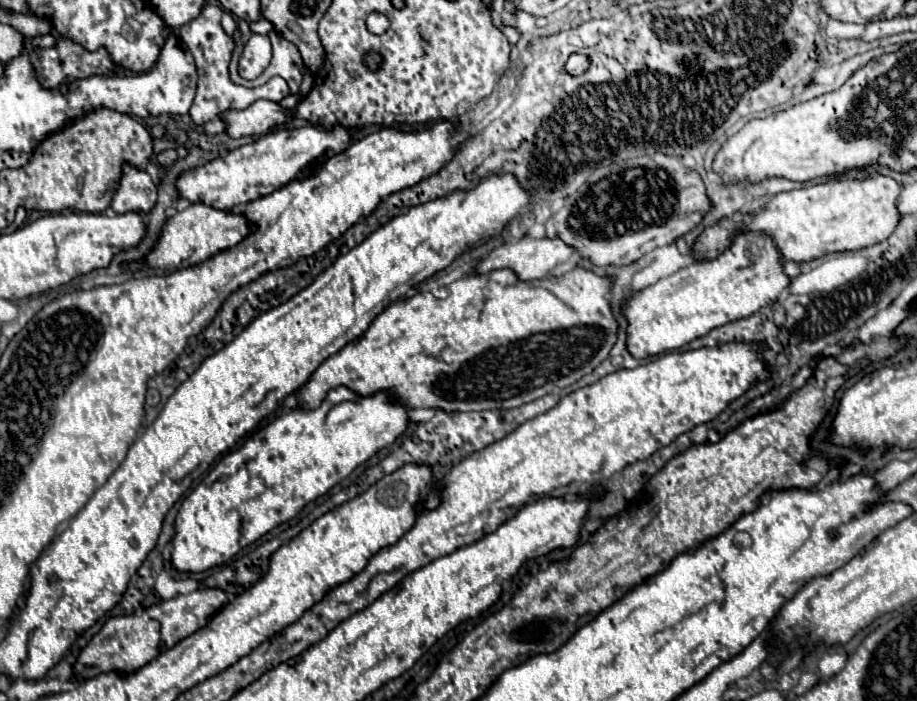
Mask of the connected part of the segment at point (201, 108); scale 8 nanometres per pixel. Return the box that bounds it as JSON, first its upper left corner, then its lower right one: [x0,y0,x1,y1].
[180,5,288,125]

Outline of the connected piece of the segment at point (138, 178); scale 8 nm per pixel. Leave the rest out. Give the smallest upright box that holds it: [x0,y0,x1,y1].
[112,163,156,213]

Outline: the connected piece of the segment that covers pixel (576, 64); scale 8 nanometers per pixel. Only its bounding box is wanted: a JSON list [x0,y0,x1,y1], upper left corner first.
[566,53,588,75]

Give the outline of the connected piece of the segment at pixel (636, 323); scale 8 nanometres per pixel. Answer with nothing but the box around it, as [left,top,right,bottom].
[624,231,792,357]

